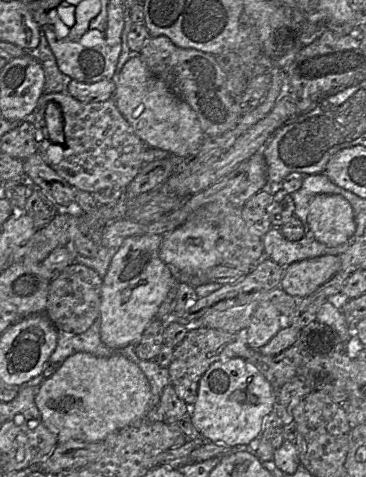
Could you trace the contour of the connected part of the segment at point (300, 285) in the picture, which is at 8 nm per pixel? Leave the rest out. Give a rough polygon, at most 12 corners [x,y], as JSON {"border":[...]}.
{"border":[[338,255],[284,267],[280,287],[307,297],[341,270]]}

